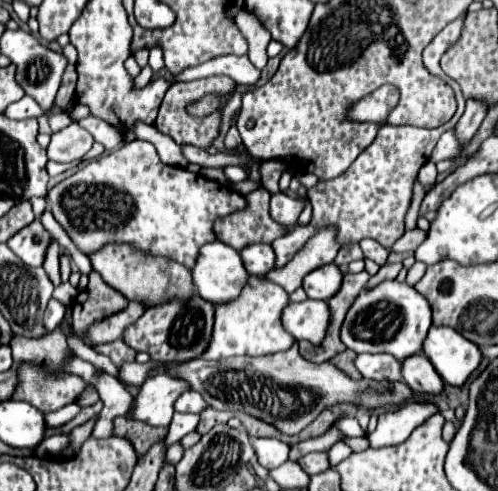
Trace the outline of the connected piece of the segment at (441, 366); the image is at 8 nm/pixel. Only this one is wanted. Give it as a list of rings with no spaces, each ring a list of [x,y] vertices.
[[[432,325],[426,335],[426,343],[422,343],[422,351],[432,361],[438,375],[456,387],[472,375],[482,359],[480,349],[458,335],[452,327]]]

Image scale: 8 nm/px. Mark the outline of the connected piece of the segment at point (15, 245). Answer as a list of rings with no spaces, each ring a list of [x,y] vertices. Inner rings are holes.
[[[34,219],[30,225],[14,233],[8,241],[8,247],[30,267],[42,267],[44,255],[52,243],[52,235],[42,227],[40,219]]]

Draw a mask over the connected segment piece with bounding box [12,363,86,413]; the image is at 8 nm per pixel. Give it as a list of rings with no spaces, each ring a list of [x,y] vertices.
[[[24,363],[18,369],[20,385],[12,399],[30,401],[40,411],[56,411],[68,403],[74,403],[76,397],[82,393],[86,383],[78,375],[58,375],[58,377],[44,377],[40,367],[34,363]]]

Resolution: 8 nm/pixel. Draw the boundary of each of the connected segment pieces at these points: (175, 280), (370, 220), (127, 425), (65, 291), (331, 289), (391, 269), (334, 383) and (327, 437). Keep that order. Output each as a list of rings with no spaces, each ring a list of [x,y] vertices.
[[[106,245],[102,251],[94,251],[94,255],[88,255],[92,269],[106,279],[110,287],[120,291],[130,301],[146,303],[148,307],[162,303],[164,299],[190,299],[194,295],[194,283],[190,269],[182,267],[180,263],[174,263],[170,259],[158,259],[156,255],[146,255],[146,251],[138,251],[130,245]]]
[[[458,17],[456,21],[446,25],[430,41],[430,45],[422,53],[424,67],[432,75],[444,79],[456,93],[458,111],[452,117],[452,121],[448,121],[446,125],[442,125],[438,129],[382,125],[376,139],[372,141],[372,145],[360,153],[360,157],[348,167],[348,171],[338,175],[338,179],[320,179],[312,189],[308,189],[308,199],[310,199],[312,209],[314,209],[312,221],[306,227],[294,227],[292,233],[274,239],[272,249],[274,249],[274,255],[276,255],[276,267],[284,267],[296,255],[296,251],[300,251],[302,245],[316,233],[316,229],[326,227],[326,225],[336,225],[338,227],[338,241],[342,245],[344,243],[360,243],[362,239],[368,237],[368,239],[378,241],[386,249],[390,249],[394,245],[394,241],[398,241],[404,235],[404,215],[410,207],[414,179],[416,179],[420,167],[428,161],[434,145],[440,139],[440,135],[444,131],[454,129],[454,125],[458,123],[458,119],[464,113],[466,101],[462,97],[460,85],[440,69],[440,57],[460,37],[462,23],[464,23],[464,19]]]
[[[114,417],[114,433],[112,435],[118,435],[118,437],[126,437],[134,443],[134,449],[136,449],[136,455],[140,459],[140,455],[146,455],[146,451],[162,441],[166,435],[168,435],[168,427],[150,427],[146,423],[138,423],[138,421],[130,421],[126,417]]]
[[[62,283],[60,287],[54,289],[54,299],[60,301],[62,305],[70,305],[76,299],[76,293],[74,291],[78,291],[78,289],[72,287],[70,283]]]
[[[330,263],[326,267],[318,267],[306,275],[302,287],[310,299],[320,299],[328,301],[342,285],[342,271]]]
[[[386,263],[386,265],[382,265],[380,271],[368,281],[368,287],[378,285],[384,279],[396,279],[396,275],[400,273],[400,269],[402,269],[402,263]]]
[[[298,343],[288,351],[280,351],[264,357],[234,357],[234,359],[194,359],[182,365],[168,365],[166,375],[186,379],[190,389],[198,391],[214,409],[220,411],[244,411],[266,423],[278,427],[286,435],[298,435],[308,423],[312,423],[322,409],[336,403],[356,403],[358,407],[382,407],[388,403],[400,405],[412,399],[410,387],[390,381],[354,381],[346,377],[332,363],[310,363],[300,357]]]
[[[330,427],[330,431],[326,431],[324,435],[320,435],[320,437],[314,437],[314,439],[308,439],[308,441],[302,441],[302,443],[298,443],[298,445],[294,445],[292,449],[290,449],[290,455],[288,455],[288,459],[290,461],[296,461],[296,459],[300,459],[302,455],[306,455],[306,453],[314,453],[314,451],[328,451],[328,447],[332,447],[334,443],[338,443],[338,441],[342,441],[346,435],[342,433],[342,431],[338,431],[338,429],[332,429]]]

